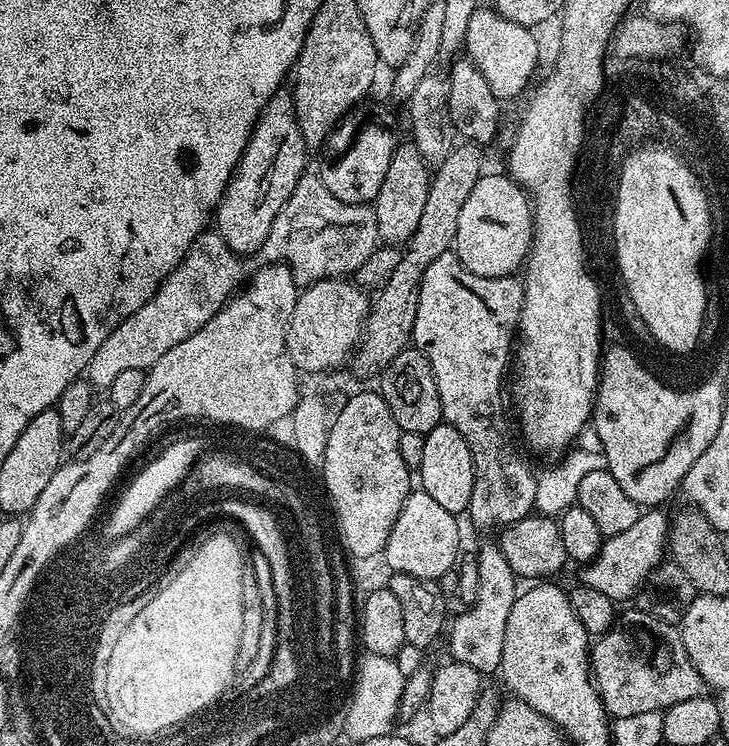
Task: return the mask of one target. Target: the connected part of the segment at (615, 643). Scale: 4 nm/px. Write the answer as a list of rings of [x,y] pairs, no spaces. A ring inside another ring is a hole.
[[[631,611],[624,617],[621,615],[615,621],[615,625],[601,635],[590,648],[592,679],[596,682],[600,697],[604,699],[604,709],[608,711],[609,717],[620,719],[650,711],[664,712],[678,702],[686,702],[701,695],[706,685],[698,670],[694,670],[694,662],[690,662],[690,654],[686,654],[686,646],[682,646],[679,627],[662,622],[645,612]]]

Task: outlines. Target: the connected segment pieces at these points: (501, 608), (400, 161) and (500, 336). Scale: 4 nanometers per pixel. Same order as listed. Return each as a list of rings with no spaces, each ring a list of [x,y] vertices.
[[[492,542],[492,544],[482,545],[480,553],[476,556],[476,597],[472,600],[472,608],[466,609],[453,624],[452,621],[450,624],[450,632],[452,628],[452,634],[448,638],[448,644],[452,650],[451,659],[455,661],[455,663],[474,666],[474,670],[478,670],[482,674],[488,674],[488,672],[492,672],[492,674],[499,673],[500,663],[502,662],[502,642],[506,639],[506,618],[510,618],[510,606],[514,606],[518,595],[518,587],[516,588],[516,584],[518,585],[518,577],[514,574],[514,570],[510,570],[510,562],[506,562],[506,554],[500,549],[499,543]]]
[[[412,142],[397,143],[394,158],[390,158],[390,166],[386,170],[386,178],[382,182],[382,190],[374,201],[378,234],[380,240],[388,246],[403,246],[418,230],[418,222],[422,218],[422,210],[426,207],[426,194],[430,167],[422,158]]]
[[[452,250],[438,254],[438,258],[426,266],[418,294],[418,314],[414,318],[412,344],[426,354],[434,370],[438,398],[442,402],[443,423],[454,426],[454,430],[466,438],[466,446],[470,446],[470,458],[474,462],[474,491],[470,494],[466,516],[472,519],[474,527],[484,532],[491,528],[503,530],[509,524],[533,515],[536,507],[538,472],[532,469],[531,462],[524,457],[525,449],[512,441],[508,433],[508,412],[503,402],[496,400],[500,396],[500,387],[503,384],[505,387],[506,373],[514,356],[514,337],[520,326],[523,301],[524,285],[515,275],[482,278],[478,274],[470,274],[470,270],[462,266]]]

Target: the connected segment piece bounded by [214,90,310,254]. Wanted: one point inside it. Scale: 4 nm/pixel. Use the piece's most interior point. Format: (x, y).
(273, 162)

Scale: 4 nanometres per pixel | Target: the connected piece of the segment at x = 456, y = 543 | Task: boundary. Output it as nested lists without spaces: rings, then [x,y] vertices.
[[[423,490],[409,492],[394,530],[382,553],[382,560],[389,564],[392,572],[410,574],[419,580],[439,581],[446,570],[456,568],[456,555],[460,552],[460,524],[457,513],[445,510],[430,494]]]

